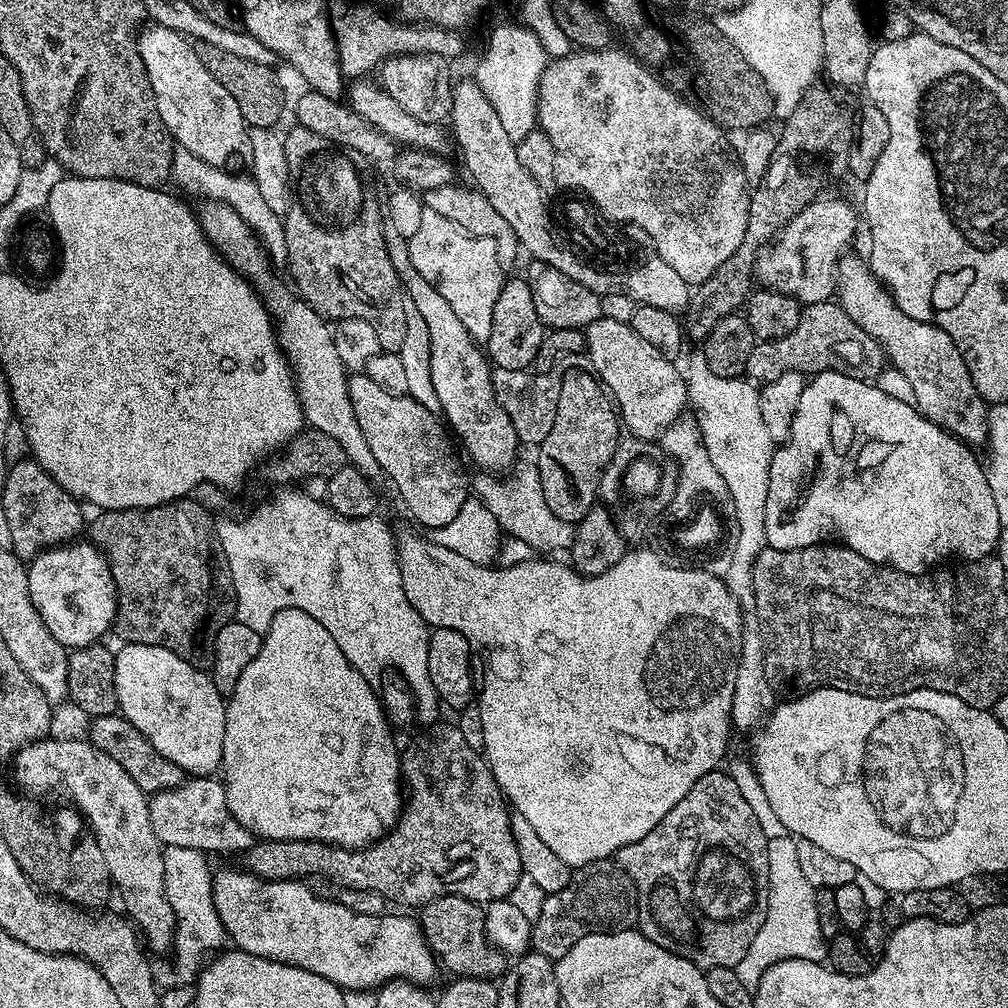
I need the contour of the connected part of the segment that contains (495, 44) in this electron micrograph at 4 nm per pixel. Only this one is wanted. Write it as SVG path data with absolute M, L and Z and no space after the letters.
M513 24L500 26L491 34L474 79L498 114L506 134L512 141L519 143L537 127L537 87L547 68L548 57L533 32L521 24Z

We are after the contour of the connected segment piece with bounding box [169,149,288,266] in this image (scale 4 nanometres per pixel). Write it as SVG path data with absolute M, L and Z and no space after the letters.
M179 149L173 153L172 164L169 175L172 182L176 182L177 186L184 191L202 196L204 200L214 200L221 204L231 206L241 218L253 228L253 231L264 243L264 248L268 252L273 265L284 266L288 263L288 255L286 254L286 230L284 229L284 221L281 213L270 202L266 202L263 198L259 186L255 181L246 175L240 175L240 172L233 172L210 166L198 158L197 155L190 154L189 151Z

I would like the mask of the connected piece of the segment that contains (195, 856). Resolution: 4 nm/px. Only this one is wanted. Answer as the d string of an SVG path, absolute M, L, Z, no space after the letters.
M186 846L164 848L164 893L176 919L176 934L170 947L172 964L157 967L154 972L161 989L195 985L200 969L204 967L210 954L225 947L226 933L222 918L218 918L218 910L212 901L213 873L208 872L208 860L205 853L190 850Z

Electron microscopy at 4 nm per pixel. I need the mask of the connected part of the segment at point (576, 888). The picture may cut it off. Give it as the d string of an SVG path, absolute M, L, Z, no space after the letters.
M611 859L596 860L593 864L587 864L575 869L572 873L572 881L562 890L547 893L542 902L542 914L532 921L532 942L531 951L550 958L553 962L562 958L574 942L586 938L586 934L595 932L623 932L631 929L636 924L636 887L627 874L620 869L619 864Z

